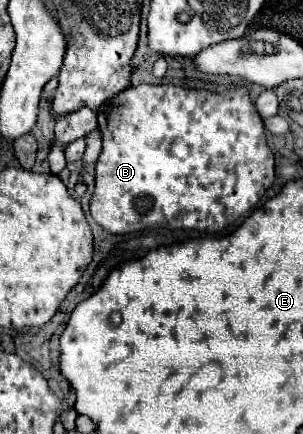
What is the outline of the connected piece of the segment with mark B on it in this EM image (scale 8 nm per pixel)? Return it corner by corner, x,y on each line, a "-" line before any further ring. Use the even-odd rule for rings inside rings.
170,83
128,87
100,107
98,125
102,129
104,149
96,163
96,189
94,189
94,195
90,201
90,215
108,233
122,235
122,233
142,231
142,229
148,229
154,225
172,225
174,229
196,229
196,231
216,233
216,231
222,231
224,227
228,227
230,223
234,223
246,211
250,211
260,201
260,197
266,193
266,189
274,183
274,153
266,143
262,117
258,115
256,107
250,99
250,91
246,87
238,87
228,93
214,93
214,91
180,87
180,85
170,85

